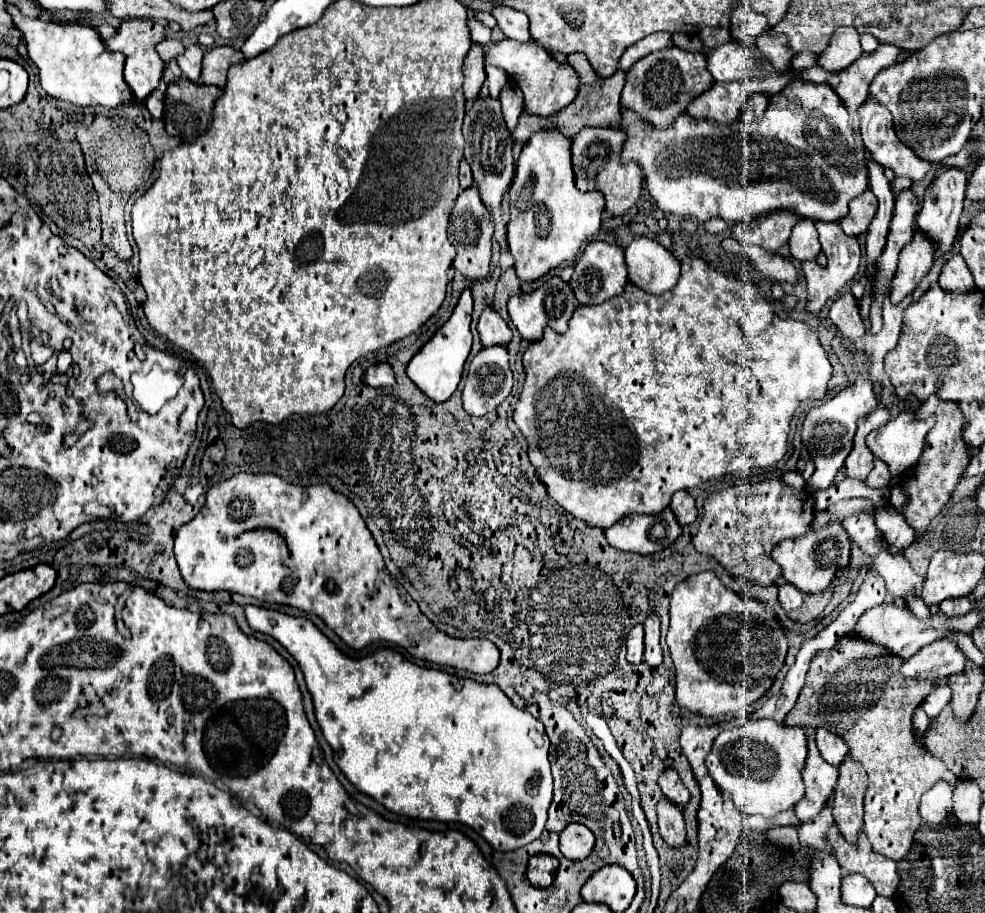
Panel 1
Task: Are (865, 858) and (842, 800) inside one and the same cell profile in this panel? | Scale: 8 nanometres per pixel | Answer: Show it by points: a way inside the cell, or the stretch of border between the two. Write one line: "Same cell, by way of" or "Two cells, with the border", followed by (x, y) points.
Two cells, with the border (834, 825), (837, 825), (839, 832), (845, 837), (845, 840), (853, 844), (857, 843), (858, 833), (863, 829)

